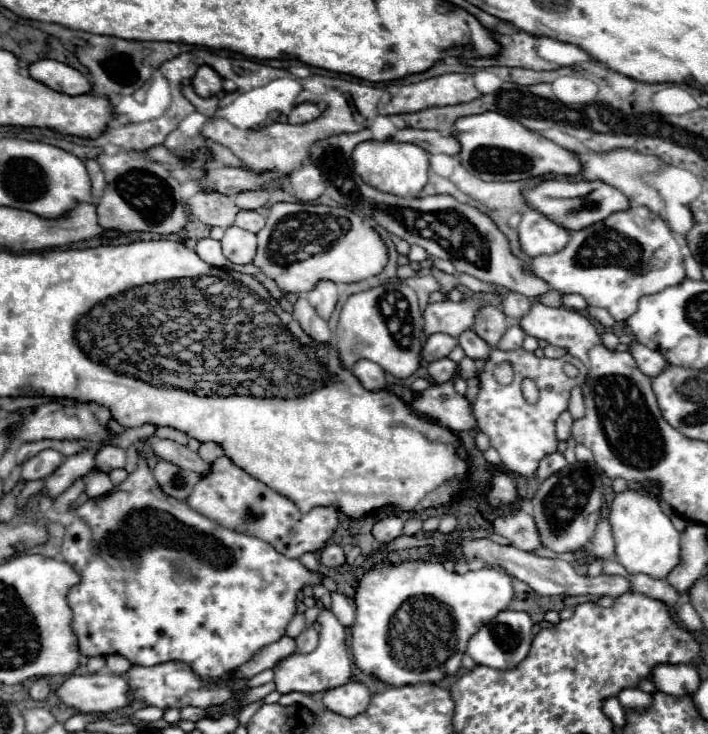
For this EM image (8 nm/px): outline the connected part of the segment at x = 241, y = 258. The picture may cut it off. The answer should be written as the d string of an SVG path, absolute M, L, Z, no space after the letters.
M229 226L225 230L225 236L221 238L223 244L223 254L235 262L235 264L251 264L255 250L257 250L257 238L255 234L239 228L239 226Z

